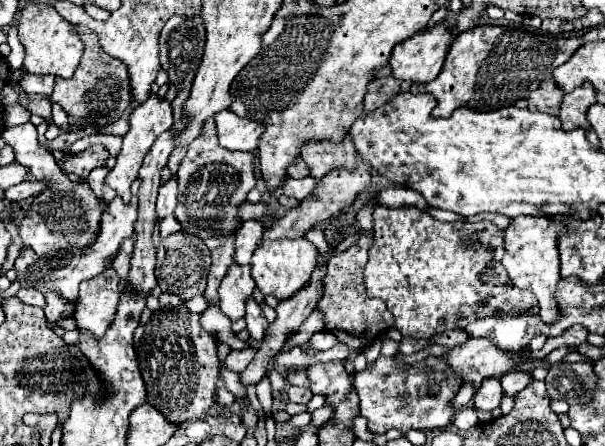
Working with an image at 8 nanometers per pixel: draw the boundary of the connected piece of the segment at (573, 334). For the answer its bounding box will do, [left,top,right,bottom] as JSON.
[542,325,588,355]

